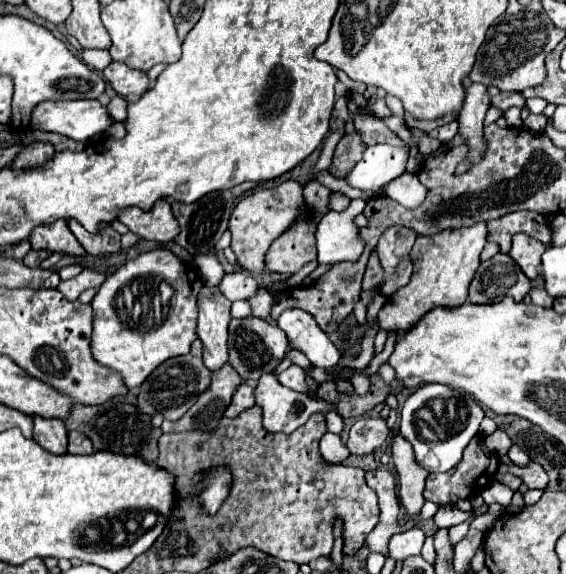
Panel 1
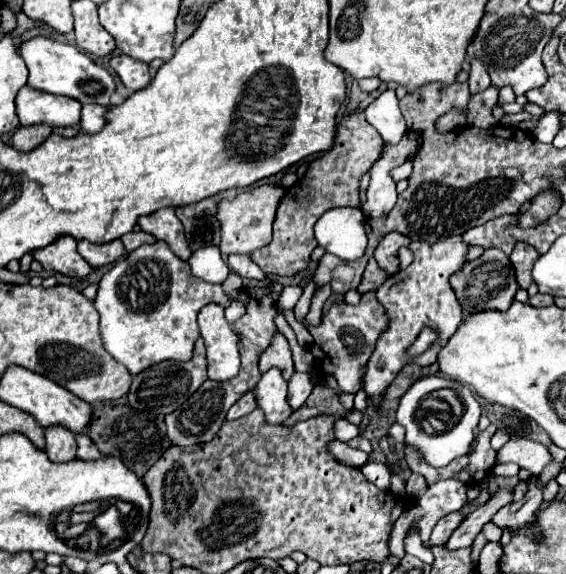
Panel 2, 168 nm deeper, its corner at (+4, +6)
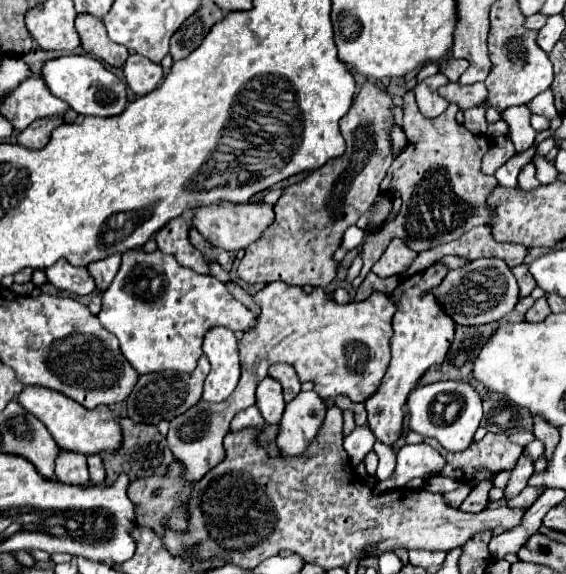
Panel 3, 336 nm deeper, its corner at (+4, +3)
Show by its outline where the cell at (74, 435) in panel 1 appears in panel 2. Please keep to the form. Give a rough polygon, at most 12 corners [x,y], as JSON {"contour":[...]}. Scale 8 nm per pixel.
{"contour":[[78,435],[78,457],[94,461],[102,457],[96,445],[84,435]]}

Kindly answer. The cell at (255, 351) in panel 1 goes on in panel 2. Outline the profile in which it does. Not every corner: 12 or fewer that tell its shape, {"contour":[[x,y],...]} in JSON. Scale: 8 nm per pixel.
{"contour":[[282,333],[260,357],[260,371],[278,367],[286,381],[294,373],[292,353]]}

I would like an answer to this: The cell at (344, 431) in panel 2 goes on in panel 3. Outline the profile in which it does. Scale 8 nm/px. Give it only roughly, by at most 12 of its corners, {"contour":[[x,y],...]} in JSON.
{"contour":[[358,426],[344,438],[354,466],[372,450],[376,436],[368,426]]}

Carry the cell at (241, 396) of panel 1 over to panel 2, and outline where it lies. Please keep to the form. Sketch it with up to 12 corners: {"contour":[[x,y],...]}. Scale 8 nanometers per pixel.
{"contour":[[254,393],[230,407],[226,419],[240,419],[256,409]]}

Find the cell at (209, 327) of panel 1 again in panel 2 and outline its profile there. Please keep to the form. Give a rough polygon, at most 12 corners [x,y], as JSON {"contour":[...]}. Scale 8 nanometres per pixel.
{"contour":[[214,303],[198,315],[208,379],[240,371],[238,335]]}

